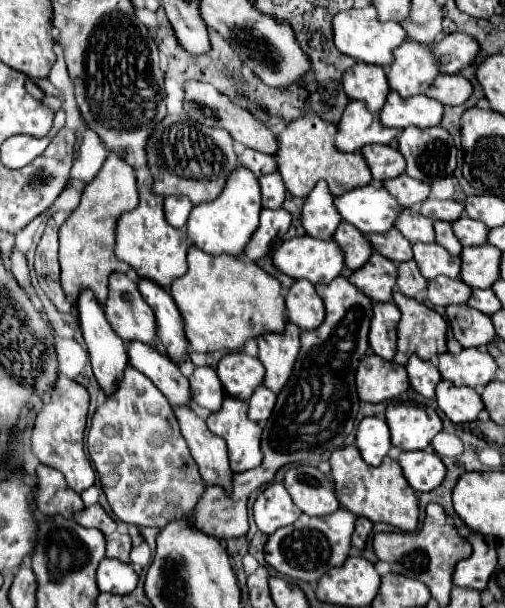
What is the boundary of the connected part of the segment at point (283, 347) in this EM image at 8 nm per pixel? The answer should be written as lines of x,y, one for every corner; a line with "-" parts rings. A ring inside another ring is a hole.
288,322
284,334
262,334
258,338
258,348
260,362
266,368
264,386
278,394
292,374
300,350
300,328

